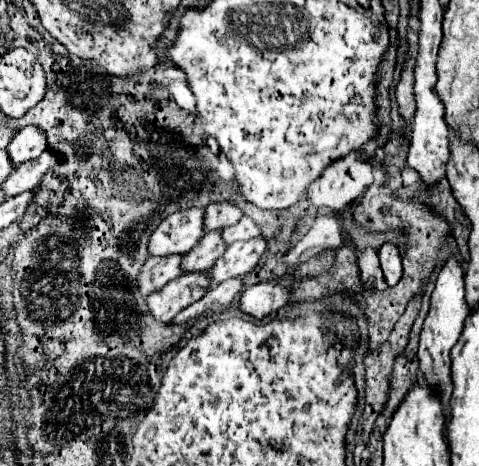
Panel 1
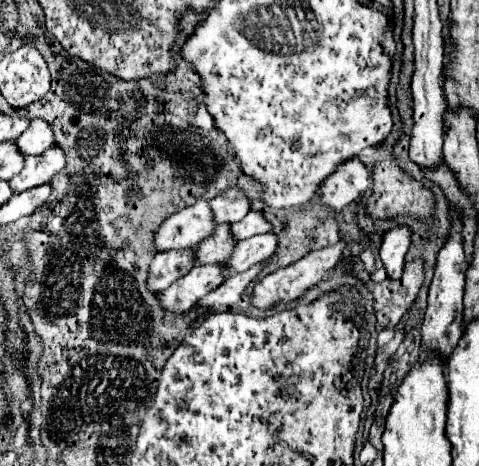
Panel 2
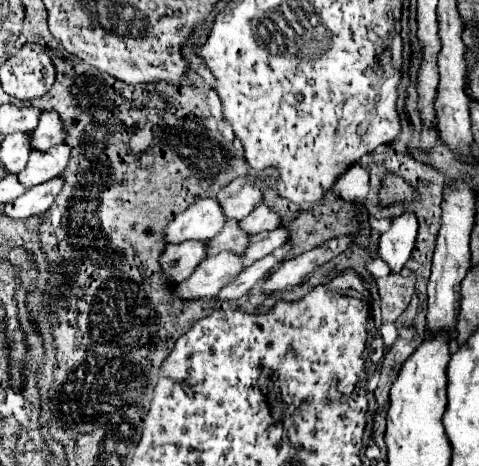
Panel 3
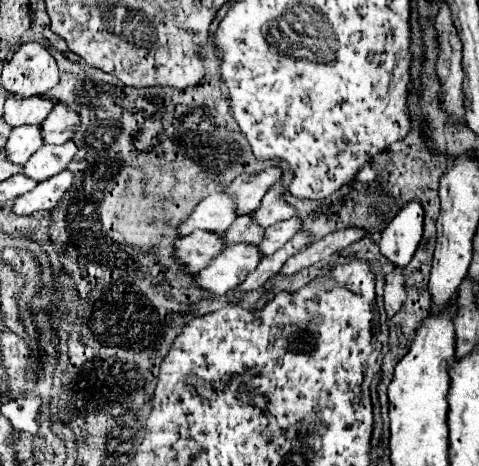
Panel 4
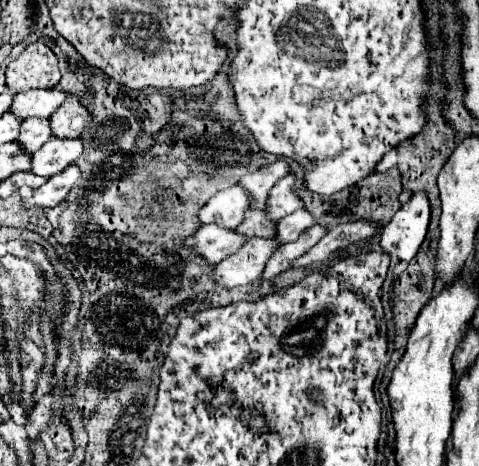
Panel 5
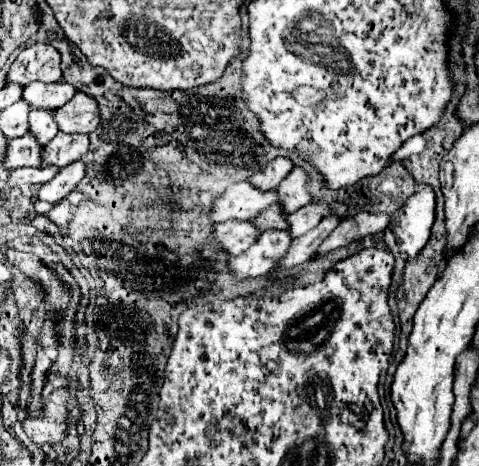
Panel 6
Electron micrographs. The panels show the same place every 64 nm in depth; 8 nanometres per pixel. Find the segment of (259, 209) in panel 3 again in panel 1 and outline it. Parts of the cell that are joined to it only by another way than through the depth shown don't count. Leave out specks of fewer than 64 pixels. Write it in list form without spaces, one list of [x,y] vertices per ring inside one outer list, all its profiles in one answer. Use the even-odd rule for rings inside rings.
[[[244,216],[238,224],[222,230],[222,240],[226,242],[226,246],[230,246],[236,240],[244,242],[244,240],[250,240],[250,238],[256,238],[256,236],[260,236],[260,228],[256,224],[252,224],[252,220],[248,216]]]

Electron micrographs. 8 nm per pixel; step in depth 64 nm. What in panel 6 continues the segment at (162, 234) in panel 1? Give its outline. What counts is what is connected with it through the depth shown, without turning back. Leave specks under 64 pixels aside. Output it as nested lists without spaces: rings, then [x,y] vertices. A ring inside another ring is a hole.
[[[238,182],[226,188],[226,192],[214,200],[208,216],[212,222],[228,220],[252,220],[270,204],[276,204],[276,192],[260,192],[248,182]]]

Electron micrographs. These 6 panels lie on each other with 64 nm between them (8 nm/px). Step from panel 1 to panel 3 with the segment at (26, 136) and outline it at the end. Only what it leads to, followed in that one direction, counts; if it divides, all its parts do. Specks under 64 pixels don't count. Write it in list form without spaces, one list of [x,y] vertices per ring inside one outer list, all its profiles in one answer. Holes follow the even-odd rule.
[[[44,112],[38,120],[36,130],[32,130],[32,150],[44,152],[50,146],[64,144],[62,120],[56,112]]]

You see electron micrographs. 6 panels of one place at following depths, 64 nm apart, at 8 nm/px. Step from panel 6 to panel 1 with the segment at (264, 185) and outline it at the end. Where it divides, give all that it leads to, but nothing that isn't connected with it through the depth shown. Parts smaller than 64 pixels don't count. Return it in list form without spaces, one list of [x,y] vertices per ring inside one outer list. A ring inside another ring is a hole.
[[[230,202],[208,204],[206,210],[204,210],[204,232],[222,230],[226,226],[232,226],[242,216],[244,216],[244,212],[240,208],[236,208],[234,204],[230,204]]]

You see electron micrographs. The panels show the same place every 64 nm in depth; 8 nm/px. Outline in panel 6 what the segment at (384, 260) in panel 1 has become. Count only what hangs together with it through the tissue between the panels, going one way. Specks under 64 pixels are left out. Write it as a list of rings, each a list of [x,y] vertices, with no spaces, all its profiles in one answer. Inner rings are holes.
[[[422,186],[392,216],[388,228],[384,230],[384,242],[392,254],[414,258],[428,242],[432,224],[434,190],[430,186]]]

